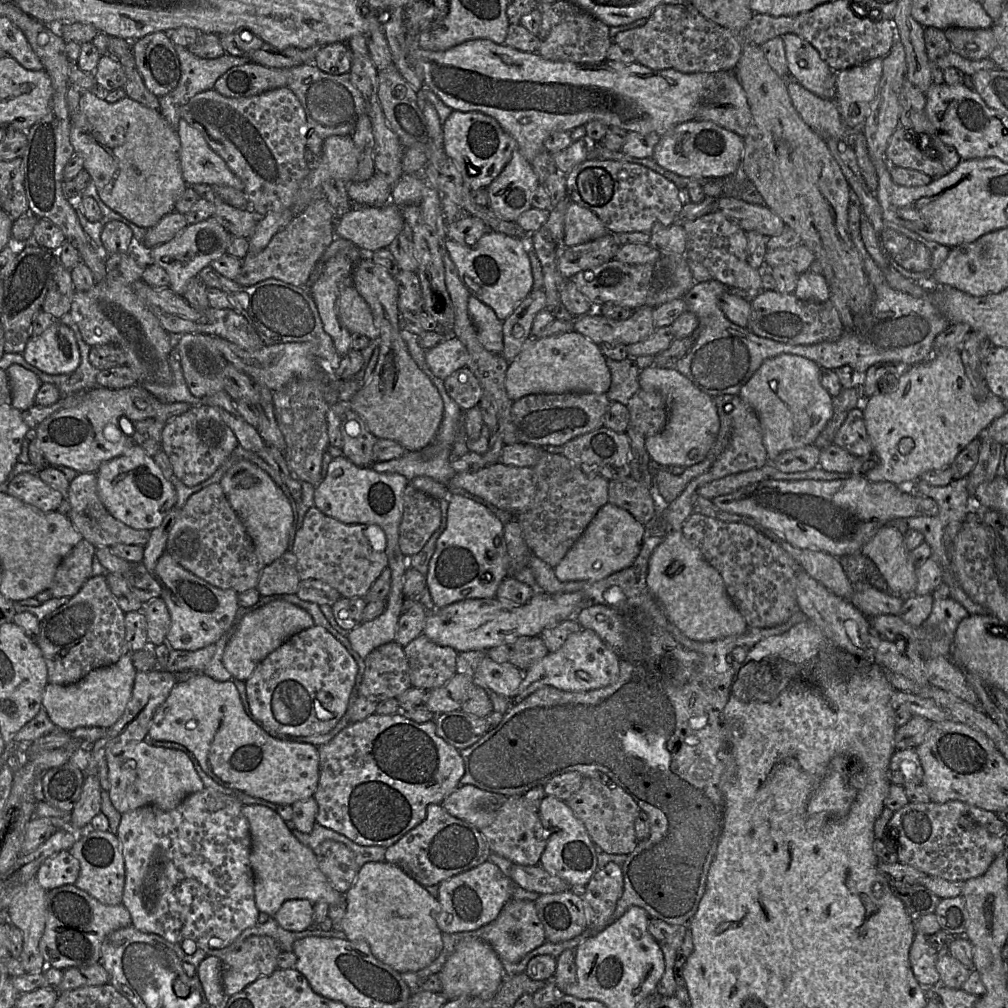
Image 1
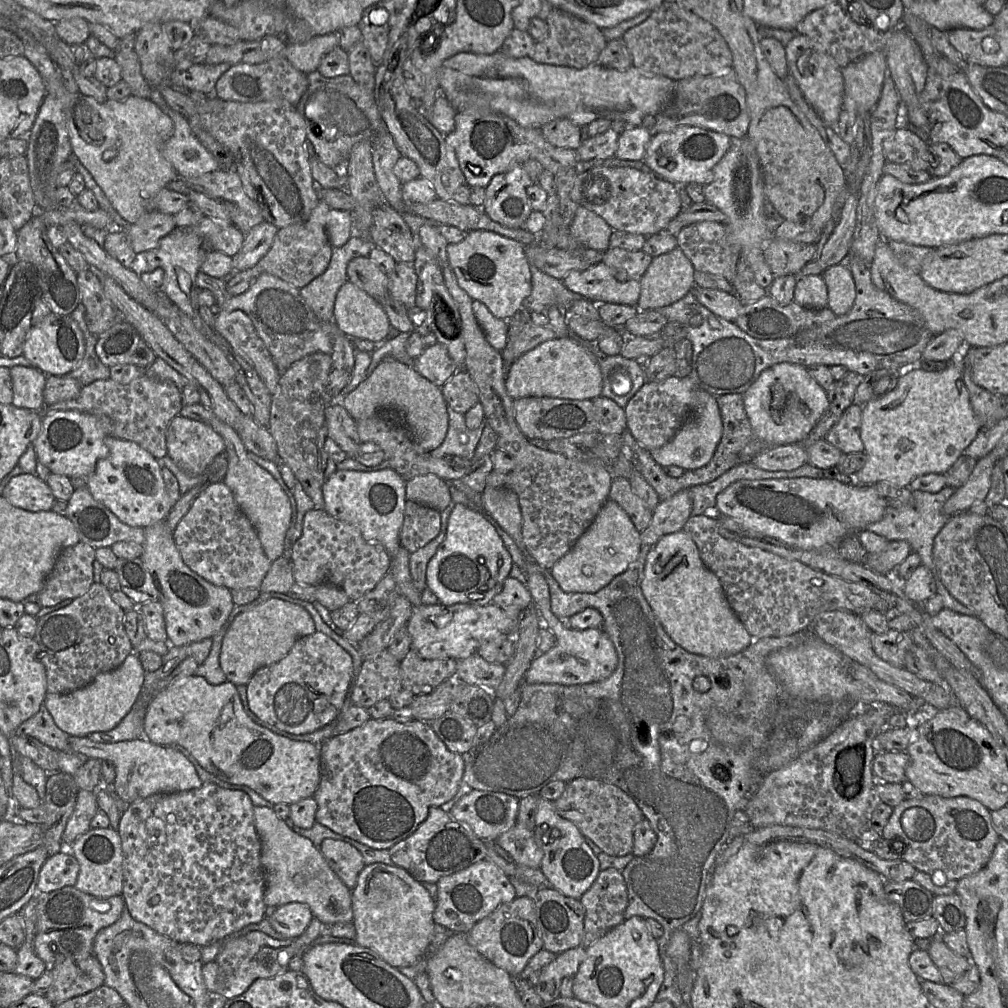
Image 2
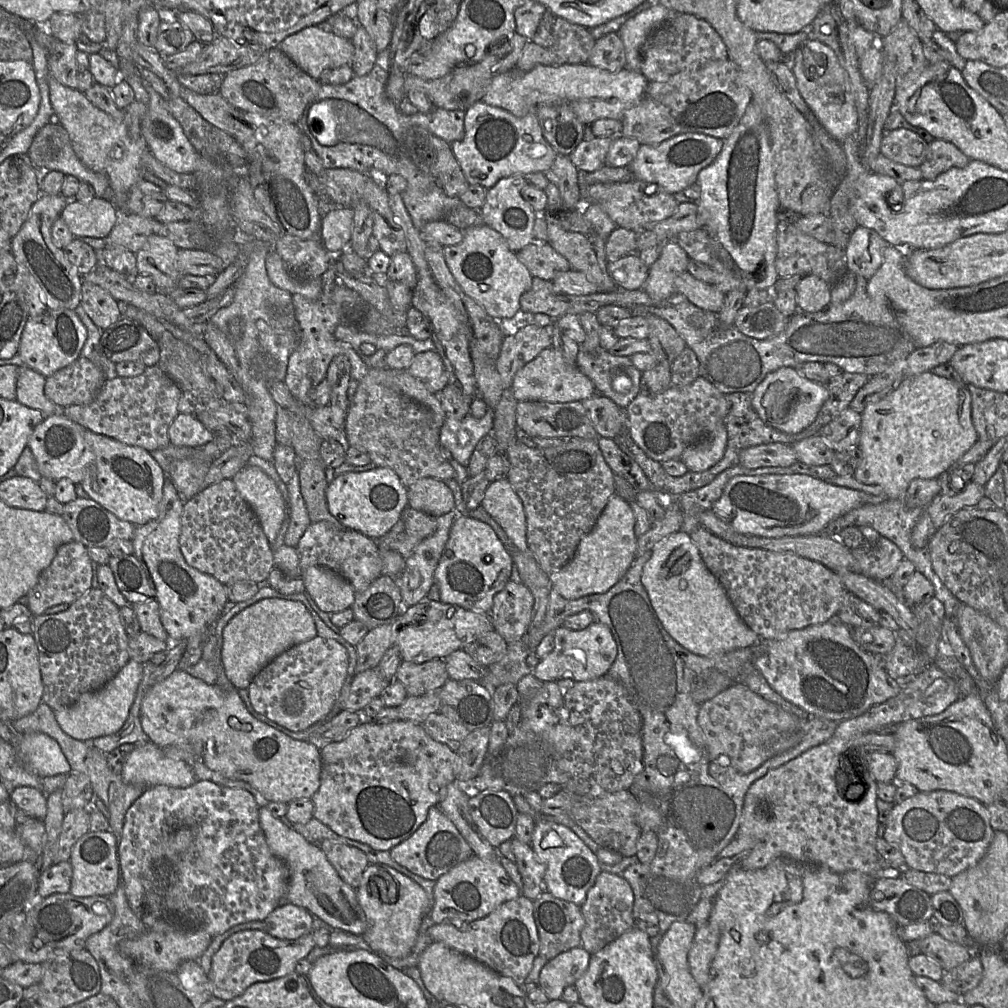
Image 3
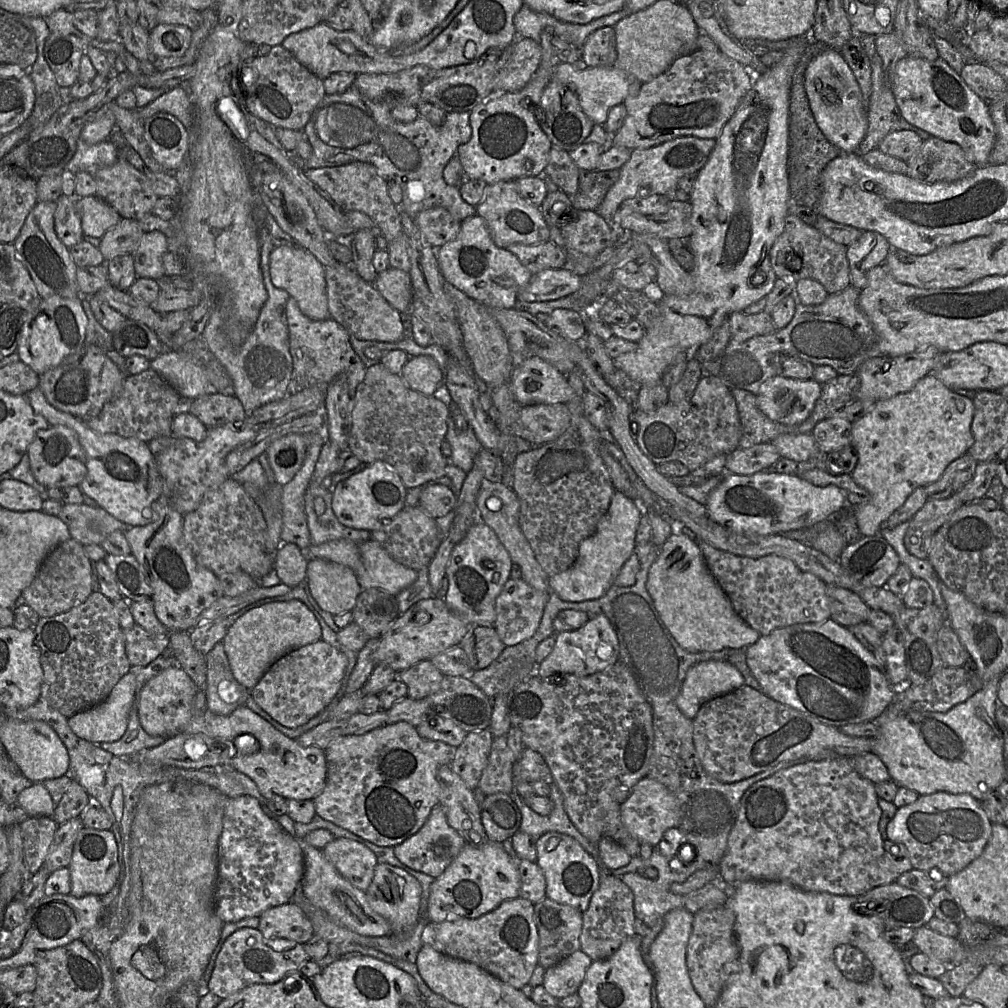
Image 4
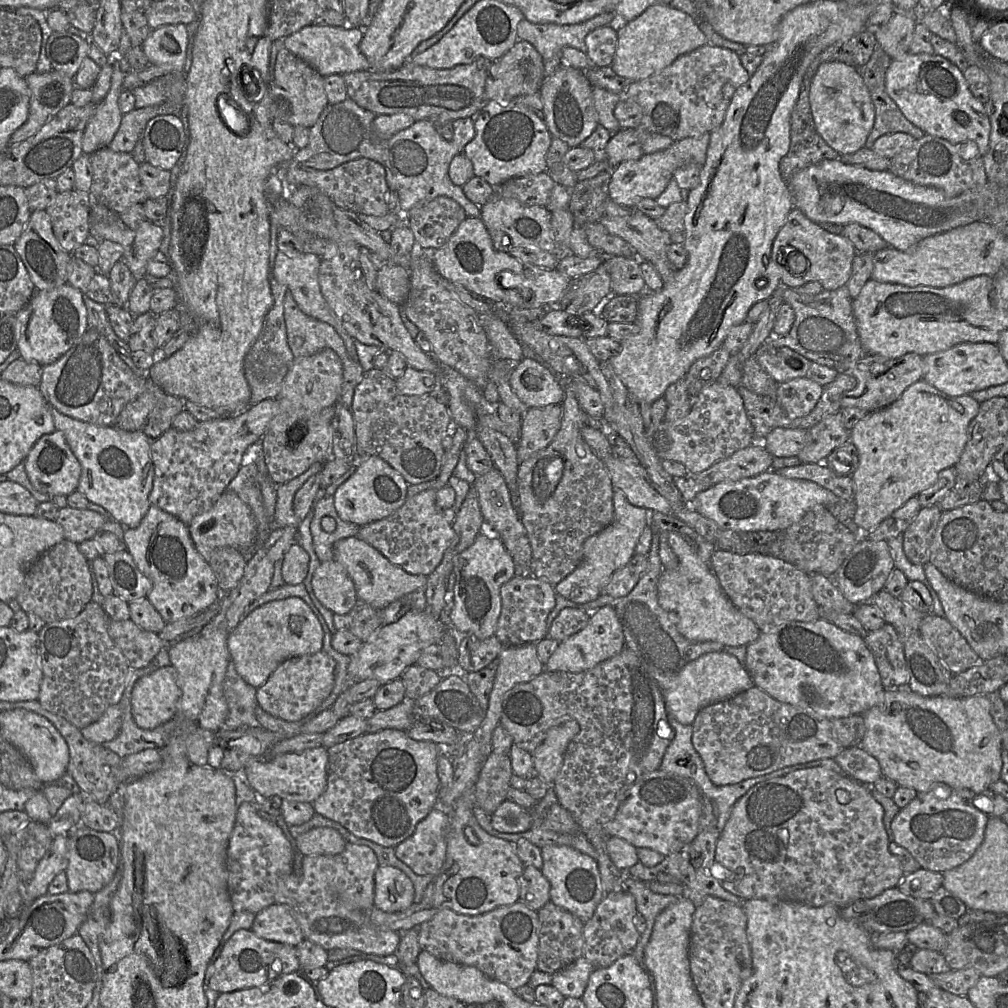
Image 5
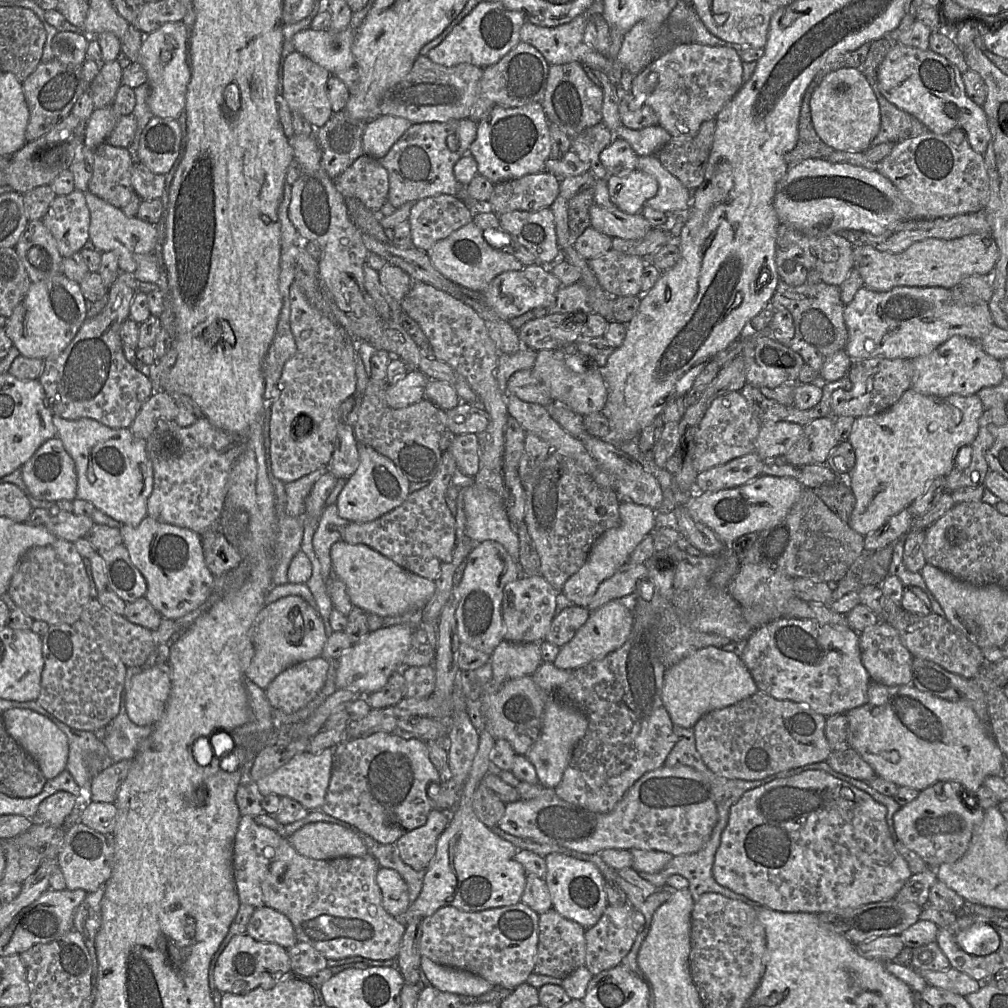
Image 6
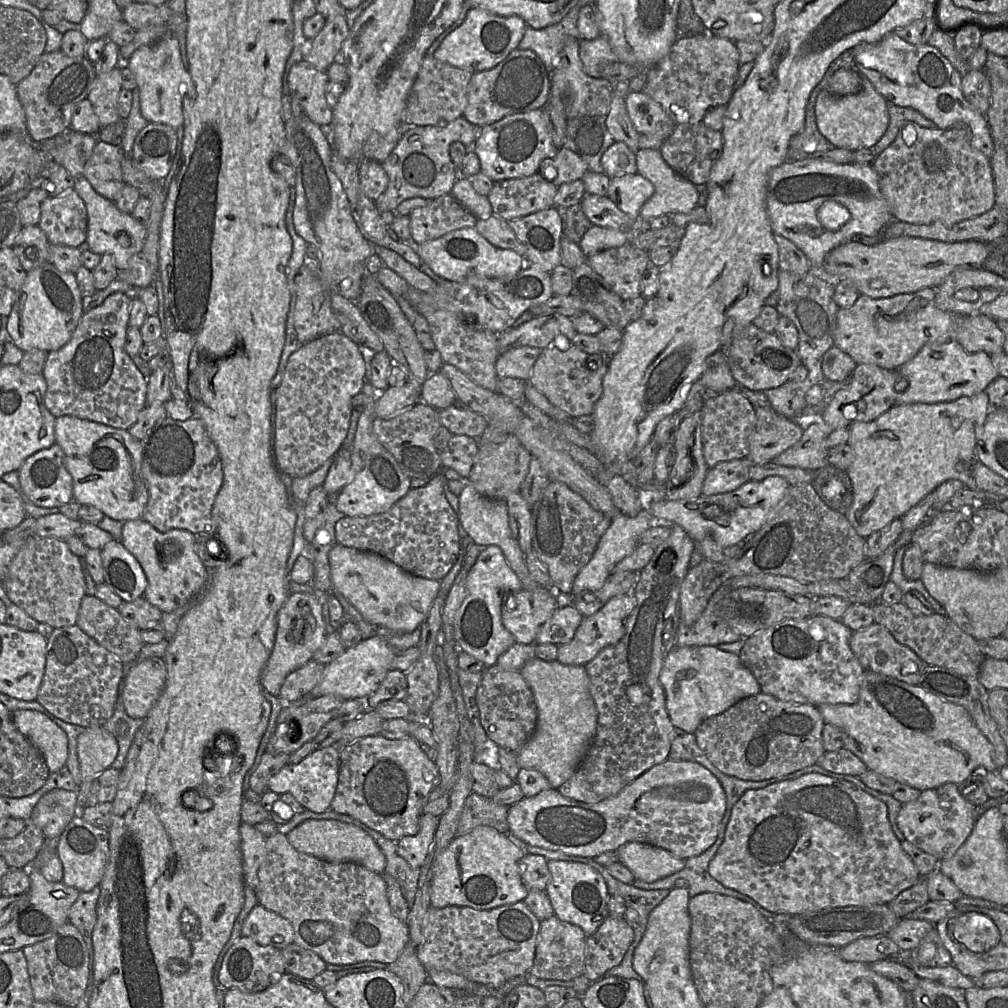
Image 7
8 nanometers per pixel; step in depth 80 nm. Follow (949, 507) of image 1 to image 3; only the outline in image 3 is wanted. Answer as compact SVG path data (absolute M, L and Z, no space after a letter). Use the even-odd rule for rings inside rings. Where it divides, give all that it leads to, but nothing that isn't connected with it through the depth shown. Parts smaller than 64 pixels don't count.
M904 499L888 500L881 504L864 504L832 520L823 531L817 535L836 537L848 526L857 526L859 528L863 526L872 527L881 537L885 537L895 543L902 551L904 558L910 560L915 565L916 571L921 572L933 584L935 591L934 597L943 603L946 617L954 618L961 602L952 595L934 571L929 547L916 549L912 546L910 541L912 529L925 508L926 507L918 507L910 509L905 505Z

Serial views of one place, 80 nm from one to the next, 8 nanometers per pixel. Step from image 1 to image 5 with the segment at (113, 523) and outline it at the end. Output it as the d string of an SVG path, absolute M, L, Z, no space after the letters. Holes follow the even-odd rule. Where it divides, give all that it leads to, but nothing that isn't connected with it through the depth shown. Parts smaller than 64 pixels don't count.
M67 506L59 510L55 521L63 528L66 540L80 544L93 539L107 519L89 509L74 509Z

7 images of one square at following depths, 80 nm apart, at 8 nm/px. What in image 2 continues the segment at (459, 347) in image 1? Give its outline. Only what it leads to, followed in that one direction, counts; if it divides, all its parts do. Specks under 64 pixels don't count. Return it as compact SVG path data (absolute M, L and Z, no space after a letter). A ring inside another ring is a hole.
M437 342L428 346L414 360L413 367L424 378L442 387L458 370L444 345Z

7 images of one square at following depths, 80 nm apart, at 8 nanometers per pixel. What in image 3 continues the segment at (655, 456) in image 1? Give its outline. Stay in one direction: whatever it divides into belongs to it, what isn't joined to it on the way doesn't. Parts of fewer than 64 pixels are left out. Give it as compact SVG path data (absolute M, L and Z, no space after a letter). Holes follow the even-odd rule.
M724 424L713 432L687 447L680 460L688 471L703 472L718 463L726 450L727 429Z

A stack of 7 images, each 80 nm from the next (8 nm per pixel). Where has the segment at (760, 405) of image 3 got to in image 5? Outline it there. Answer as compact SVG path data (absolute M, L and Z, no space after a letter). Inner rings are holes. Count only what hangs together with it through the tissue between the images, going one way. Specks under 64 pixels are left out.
M796 378L778 383L775 401L791 418L804 417L816 406L821 397L823 386L806 378Z

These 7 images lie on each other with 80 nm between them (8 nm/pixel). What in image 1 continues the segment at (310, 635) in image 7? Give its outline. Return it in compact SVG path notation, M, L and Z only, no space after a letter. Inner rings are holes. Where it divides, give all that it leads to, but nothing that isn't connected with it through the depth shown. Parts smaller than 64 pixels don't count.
M286 601L270 602L245 615L241 620L236 620L235 617L232 625L233 636L230 638L222 657L223 665L234 679L246 682L256 666L271 652L291 636L314 625L308 612Z

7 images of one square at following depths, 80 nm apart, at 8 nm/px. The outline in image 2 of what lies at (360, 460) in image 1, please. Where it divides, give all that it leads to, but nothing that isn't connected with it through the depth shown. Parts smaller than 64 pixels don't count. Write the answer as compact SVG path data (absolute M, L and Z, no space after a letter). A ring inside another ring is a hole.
M333 403L325 408L325 422L327 437L334 440L348 457L354 458L361 441L353 417L340 403Z

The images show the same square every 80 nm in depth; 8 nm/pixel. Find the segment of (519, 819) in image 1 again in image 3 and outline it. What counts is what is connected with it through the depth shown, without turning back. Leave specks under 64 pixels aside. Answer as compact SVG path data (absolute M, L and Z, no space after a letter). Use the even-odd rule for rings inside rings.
M515 837L510 842L522 879L521 895L534 901L545 890L545 865L538 859L531 844L523 843Z

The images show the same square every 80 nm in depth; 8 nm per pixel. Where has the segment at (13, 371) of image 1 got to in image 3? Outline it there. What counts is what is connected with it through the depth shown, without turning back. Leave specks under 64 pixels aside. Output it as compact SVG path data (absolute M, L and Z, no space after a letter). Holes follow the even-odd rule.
M21 366L16 382L16 400L32 409L41 411L45 416L61 413L61 408L47 398L44 392L46 377L41 373Z

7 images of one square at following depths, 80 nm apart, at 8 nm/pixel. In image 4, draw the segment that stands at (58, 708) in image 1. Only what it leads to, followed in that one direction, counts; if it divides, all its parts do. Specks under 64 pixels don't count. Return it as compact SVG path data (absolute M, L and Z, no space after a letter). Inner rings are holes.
M129 671L103 702L68 718L68 725L79 738L94 744L119 740L127 729L135 690L136 679Z

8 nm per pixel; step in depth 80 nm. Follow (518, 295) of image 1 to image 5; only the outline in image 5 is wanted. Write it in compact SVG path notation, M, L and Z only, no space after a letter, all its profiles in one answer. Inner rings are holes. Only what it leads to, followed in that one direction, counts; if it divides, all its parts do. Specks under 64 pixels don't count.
M467 217L454 231L445 245L432 253L432 261L439 274L447 280L457 283L467 290L496 303L504 303L505 290L498 282L498 275L503 271L523 274L525 266L509 253L497 250L481 217Z

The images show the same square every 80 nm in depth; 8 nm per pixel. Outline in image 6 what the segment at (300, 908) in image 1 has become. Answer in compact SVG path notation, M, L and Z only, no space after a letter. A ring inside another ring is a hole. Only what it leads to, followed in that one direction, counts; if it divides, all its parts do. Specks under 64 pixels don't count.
M268 906L255 908L248 922L246 934L256 941L275 943L285 949L298 942L290 919Z

